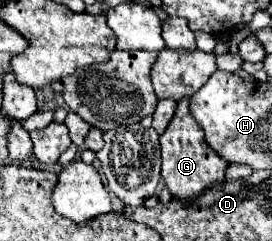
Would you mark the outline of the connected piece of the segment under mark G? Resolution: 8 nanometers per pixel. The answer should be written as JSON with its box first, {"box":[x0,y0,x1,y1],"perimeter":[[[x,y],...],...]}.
{"box":[159,97,229,199],"perimeter":[[[183,97],[177,103],[175,115],[159,141],[161,141],[161,157],[163,157],[161,175],[173,197],[193,199],[193,195],[201,195],[201,191],[205,191],[205,187],[211,187],[213,183],[225,179],[225,169],[229,163],[207,145],[205,131],[201,131],[201,127],[197,127],[197,121],[193,119],[193,115],[189,111],[189,97]]]}

